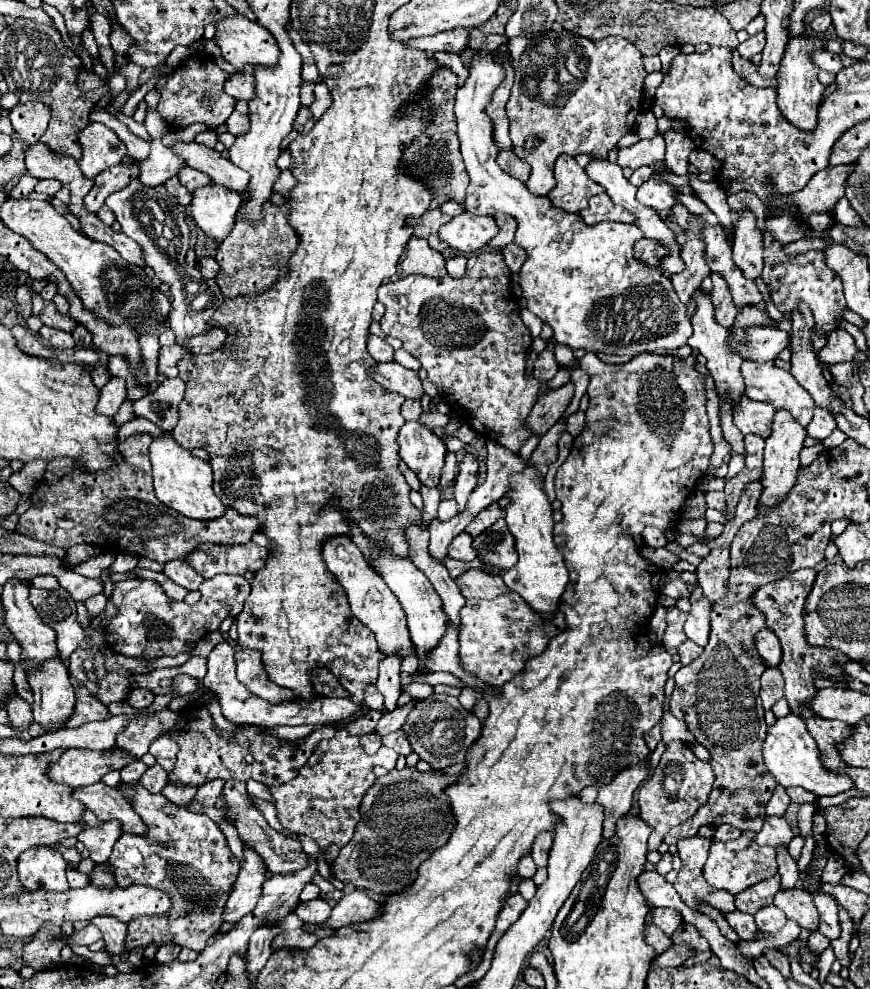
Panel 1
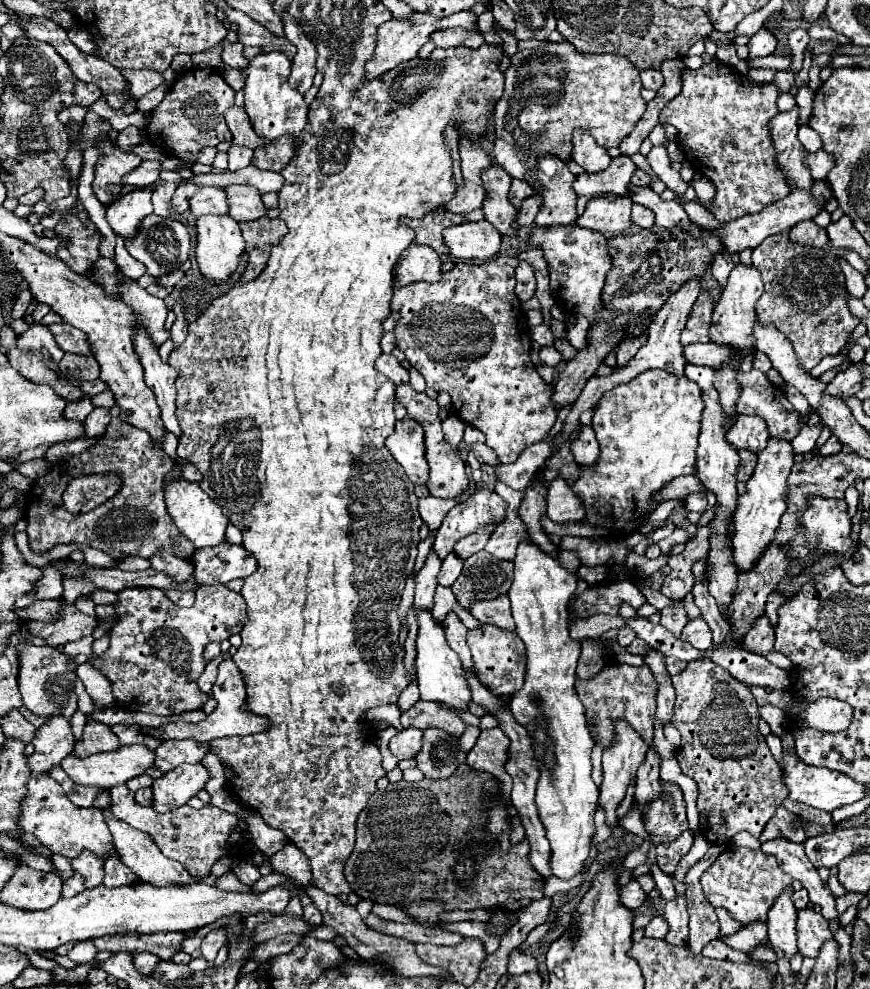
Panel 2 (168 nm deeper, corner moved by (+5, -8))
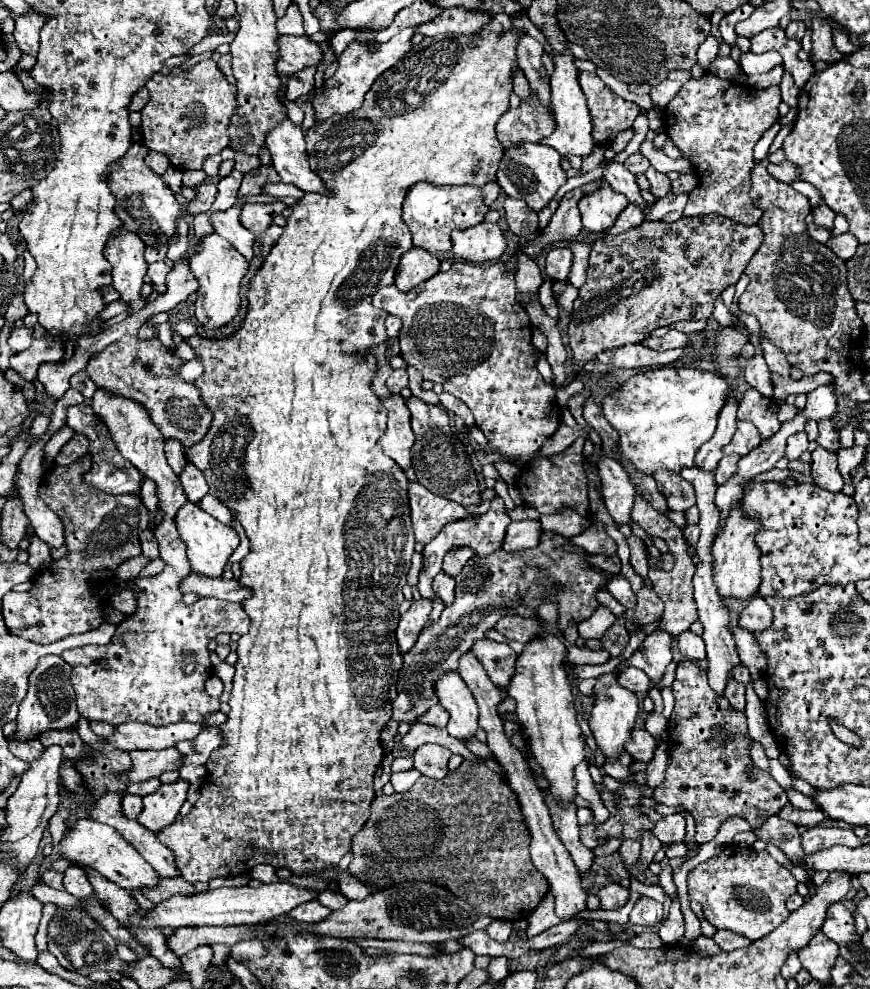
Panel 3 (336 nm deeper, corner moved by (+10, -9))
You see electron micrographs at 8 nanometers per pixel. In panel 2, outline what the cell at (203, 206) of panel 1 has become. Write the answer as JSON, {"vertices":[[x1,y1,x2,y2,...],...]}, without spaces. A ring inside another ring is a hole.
{"vertices":[[207,215,197,219,197,247,195,247,195,255,197,255,197,265,203,277,207,277,211,283,219,285,231,279,231,275,235,273,235,269,239,267,239,261,243,257,245,251,245,241,241,237,241,229,237,225,237,221,233,221,233,217,229,215]]}

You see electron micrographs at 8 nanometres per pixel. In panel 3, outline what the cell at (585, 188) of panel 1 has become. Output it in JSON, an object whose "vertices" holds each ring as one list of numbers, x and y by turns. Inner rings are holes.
{"vertices":[[528,144,528,146,514,146,512,150,506,150,504,156,498,162,498,184,510,198,522,198,528,202,528,206,534,212,540,212,550,204,550,200,556,196,558,188,566,184,568,176,560,166,562,156,546,144]]}

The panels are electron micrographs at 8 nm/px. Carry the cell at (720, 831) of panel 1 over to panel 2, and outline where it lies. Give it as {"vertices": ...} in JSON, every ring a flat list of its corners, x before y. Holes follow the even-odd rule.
{"vertices":[[711,845,711,849,705,853,701,861,697,861,685,875,685,897,687,897,687,909,689,909,689,949,693,953,701,953,701,949,713,941,719,933,719,921,715,915,713,905,705,899,703,889,699,885,699,877,705,869,713,865,713,861,719,857,719,853,725,849,725,845]]}

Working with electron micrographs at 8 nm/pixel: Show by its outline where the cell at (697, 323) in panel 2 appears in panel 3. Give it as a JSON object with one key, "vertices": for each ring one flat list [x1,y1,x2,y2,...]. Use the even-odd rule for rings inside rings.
{"vertices":[[668,330,662,338,646,338,642,342,648,348,654,350,670,350,670,348,686,348,688,346,688,336,680,330]]}

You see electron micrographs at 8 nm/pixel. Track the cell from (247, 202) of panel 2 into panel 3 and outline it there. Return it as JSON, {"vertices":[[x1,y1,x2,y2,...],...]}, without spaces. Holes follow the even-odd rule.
{"vertices":[[272,202,272,204,244,204,240,210,240,224,246,226,250,232,264,232,266,226,278,216,286,204]]}

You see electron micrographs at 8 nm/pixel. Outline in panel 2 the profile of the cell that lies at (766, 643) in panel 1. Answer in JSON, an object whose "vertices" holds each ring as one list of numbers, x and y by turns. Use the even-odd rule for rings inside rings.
{"vertices":[[761,615,755,621,753,629,749,633,745,633,743,643,747,645,747,649,753,649,757,653,767,653,773,649,773,635,775,635,775,629,769,625,769,619,765,619]]}

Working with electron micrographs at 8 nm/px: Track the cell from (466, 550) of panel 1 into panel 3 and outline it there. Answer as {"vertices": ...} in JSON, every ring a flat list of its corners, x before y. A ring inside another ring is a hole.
{"vertices":[[444,572,436,574,434,584,432,584,436,596,438,596,446,606,452,604,452,600,454,600,454,586,456,586,456,584,454,584,454,578,448,576,448,574,444,574]]}

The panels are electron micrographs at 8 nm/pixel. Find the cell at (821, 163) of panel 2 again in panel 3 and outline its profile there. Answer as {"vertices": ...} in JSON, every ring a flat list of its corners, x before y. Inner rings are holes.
{"vertices":[[784,160,782,164,772,164,772,166,768,166,768,170,772,170,772,176,774,178,780,178,780,182,788,182,788,184,802,178,800,166,792,164,788,160]]}

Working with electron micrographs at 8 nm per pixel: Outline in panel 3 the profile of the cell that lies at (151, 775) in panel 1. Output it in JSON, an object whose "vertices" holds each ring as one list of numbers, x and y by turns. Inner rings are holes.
{"vertices":[[126,794,122,798,122,812,130,818,130,820,136,820,138,814,142,810,142,796,138,794]]}

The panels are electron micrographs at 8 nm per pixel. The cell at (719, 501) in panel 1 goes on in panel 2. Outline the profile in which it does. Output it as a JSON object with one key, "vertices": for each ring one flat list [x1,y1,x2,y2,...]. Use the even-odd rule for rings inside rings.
{"vertices":[[699,491,699,493,689,493,687,497,685,497,685,509,687,511,703,511,705,509,705,505,707,505,707,499,705,499,705,493,703,491]]}

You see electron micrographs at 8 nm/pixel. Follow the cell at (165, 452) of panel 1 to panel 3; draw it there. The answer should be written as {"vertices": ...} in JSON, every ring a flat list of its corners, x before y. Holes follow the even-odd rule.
{"vertices":[[186,502,174,516,174,522,176,522,176,528,178,528,178,534,180,538,184,540,186,544,186,552,188,552,188,560,192,564,192,570,194,572,200,572,200,574,206,574,206,576,220,576,230,554,238,548,240,544,240,538,238,534,224,526,222,522,218,522,214,516,210,516,208,512,204,512,198,504,194,502]]}

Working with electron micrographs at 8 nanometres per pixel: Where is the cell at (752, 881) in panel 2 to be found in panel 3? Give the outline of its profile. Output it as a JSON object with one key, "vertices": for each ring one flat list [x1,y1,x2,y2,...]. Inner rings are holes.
{"vertices":[[732,844,688,874,688,894,702,904,704,916,712,926,732,930,754,942,788,918,786,900,796,894,796,878,766,850,756,852,751,847]]}

